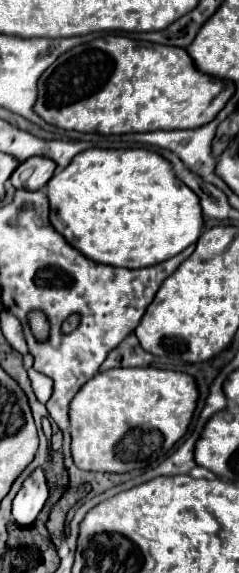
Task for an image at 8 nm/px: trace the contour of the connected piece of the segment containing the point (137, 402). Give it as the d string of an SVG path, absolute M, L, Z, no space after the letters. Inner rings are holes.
M119 367L97 373L79 389L69 409L71 455L75 465L85 471L101 473L147 469L147 459L149 467L159 465L169 455L173 445L185 435L197 397L199 393L193 377L177 371L155 367Z

